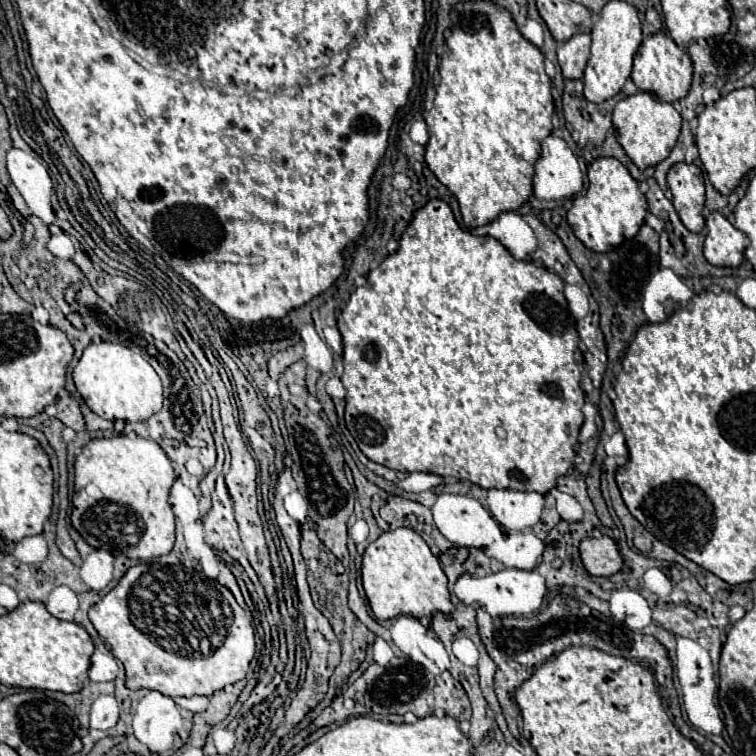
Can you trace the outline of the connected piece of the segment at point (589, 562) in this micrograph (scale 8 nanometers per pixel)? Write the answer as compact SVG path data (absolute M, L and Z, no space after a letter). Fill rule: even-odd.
M590 537L580 543L580 557L590 575L608 577L622 569L622 557L616 541L610 537Z

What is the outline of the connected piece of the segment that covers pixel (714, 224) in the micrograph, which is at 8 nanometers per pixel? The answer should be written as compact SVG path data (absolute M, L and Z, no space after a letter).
M712 211L706 215L706 241L704 257L716 267L738 267L744 261L748 237L738 231L722 213Z

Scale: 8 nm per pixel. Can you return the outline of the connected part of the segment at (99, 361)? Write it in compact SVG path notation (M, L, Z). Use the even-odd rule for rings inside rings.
M92 343L72 371L84 403L102 419L144 421L162 409L162 383L148 361L116 343Z

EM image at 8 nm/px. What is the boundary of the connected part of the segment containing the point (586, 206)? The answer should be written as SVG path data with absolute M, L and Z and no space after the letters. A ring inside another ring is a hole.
M612 157L594 159L588 167L588 189L584 195L572 201L568 211L568 225L574 235L596 253L608 253L622 241L632 239L644 223L648 213L646 197L638 189L638 181L628 173L628 169Z

